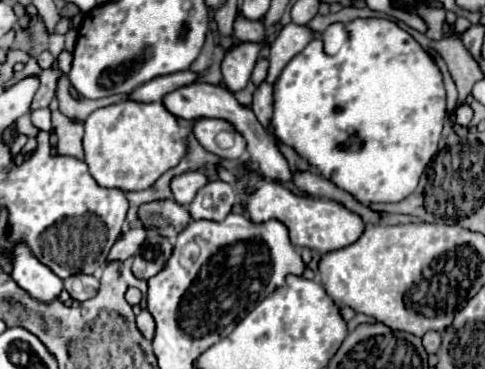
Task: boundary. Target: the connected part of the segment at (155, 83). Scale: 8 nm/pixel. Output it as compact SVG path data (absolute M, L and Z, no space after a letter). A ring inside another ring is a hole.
M188 70L158 76L158 78L146 82L146 84L142 84L140 88L136 88L130 98L138 100L138 102L156 102L156 100L162 100L166 94L170 94L170 90L192 84L194 80L196 80L196 74L188 72Z

